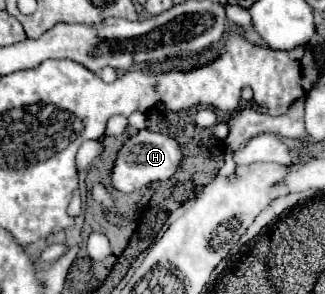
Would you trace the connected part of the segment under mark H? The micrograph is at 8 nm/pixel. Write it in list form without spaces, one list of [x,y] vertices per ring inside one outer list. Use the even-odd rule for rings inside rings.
[[[140,130],[138,134],[130,136],[124,142],[124,146],[120,148],[120,152],[114,160],[110,180],[118,192],[134,192],[134,190],[140,190],[144,186],[150,186],[152,182],[168,180],[176,172],[180,162],[182,162],[182,150],[174,138],[160,134],[160,132]]]

